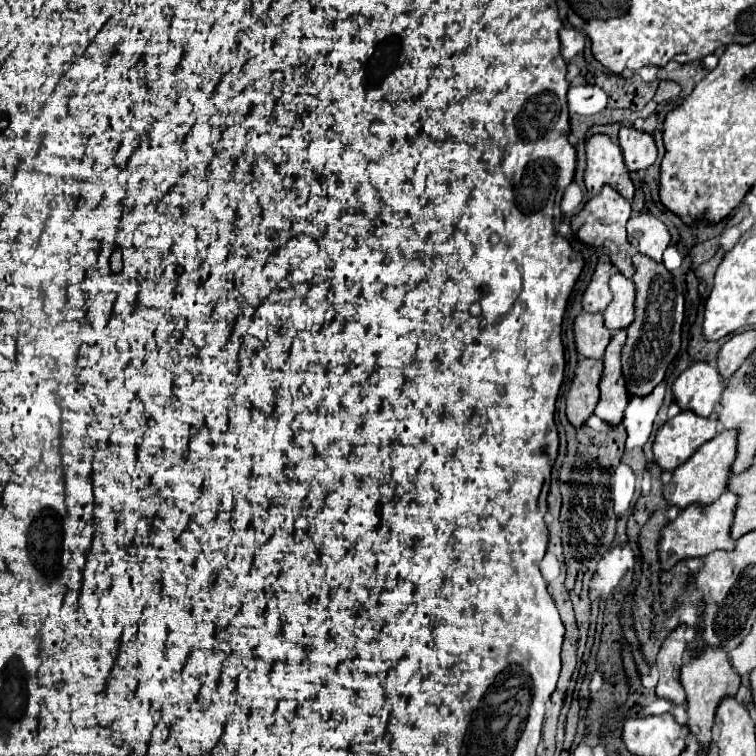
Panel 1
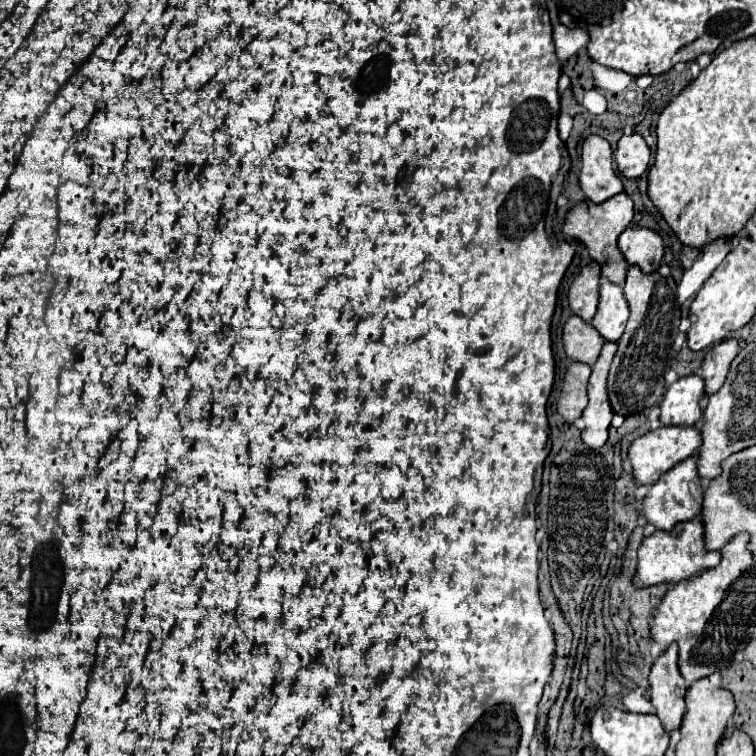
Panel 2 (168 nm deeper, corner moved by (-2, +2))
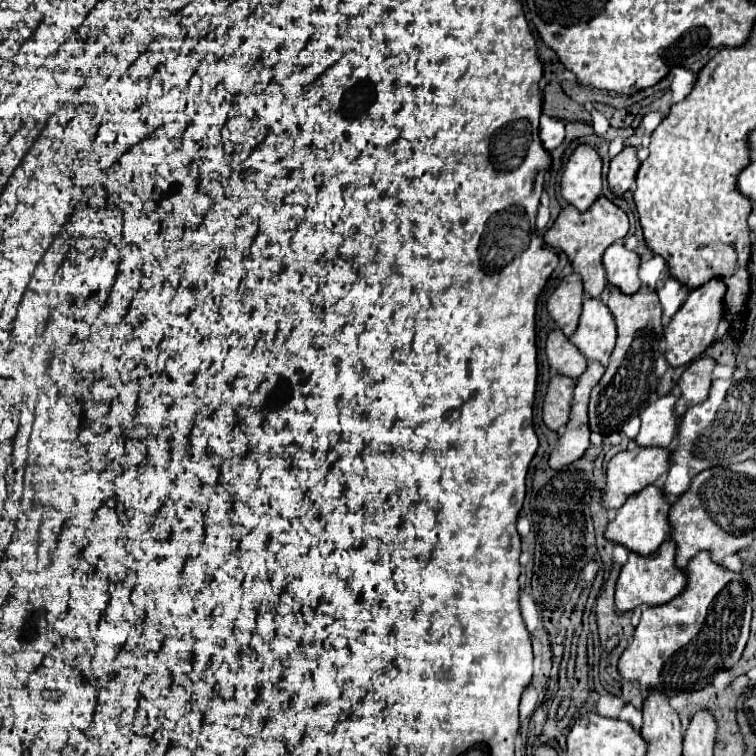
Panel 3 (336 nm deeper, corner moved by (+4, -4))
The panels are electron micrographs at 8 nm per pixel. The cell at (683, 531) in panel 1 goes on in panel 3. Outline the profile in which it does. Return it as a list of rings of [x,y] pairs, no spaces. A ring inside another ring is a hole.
[[[667,540],[663,542],[653,554],[641,556],[641,554],[629,554],[627,564],[621,568],[621,574],[617,578],[617,588],[615,588],[615,606],[621,612],[633,610],[641,604],[665,604],[677,594],[681,594],[687,586],[687,572],[675,566],[675,542]]]

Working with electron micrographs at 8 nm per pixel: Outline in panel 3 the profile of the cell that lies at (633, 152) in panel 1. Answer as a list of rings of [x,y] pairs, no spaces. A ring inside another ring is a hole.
[[[625,146],[609,164],[609,188],[615,194],[625,194],[627,190],[631,190],[639,166],[641,162],[637,160],[637,150],[633,146]]]

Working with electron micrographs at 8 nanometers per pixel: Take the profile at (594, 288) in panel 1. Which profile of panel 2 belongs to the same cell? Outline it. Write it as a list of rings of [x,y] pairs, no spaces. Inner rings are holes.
[[[597,262],[587,264],[569,288],[569,308],[575,316],[583,318],[583,322],[589,322],[597,312],[599,278],[601,278],[599,272],[601,268]]]

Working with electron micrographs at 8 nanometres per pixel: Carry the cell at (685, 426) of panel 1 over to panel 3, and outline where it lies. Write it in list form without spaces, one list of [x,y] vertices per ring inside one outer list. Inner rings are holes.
[[[635,446],[635,448],[615,454],[607,466],[607,486],[605,486],[605,494],[603,494],[603,506],[621,508],[629,496],[641,492],[645,486],[649,486],[649,484],[657,482],[661,476],[665,476],[669,472],[669,464],[671,464],[671,450],[659,448],[659,446],[649,446],[649,448]]]

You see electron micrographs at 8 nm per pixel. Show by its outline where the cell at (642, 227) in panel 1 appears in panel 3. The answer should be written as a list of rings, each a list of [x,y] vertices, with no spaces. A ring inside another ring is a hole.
[[[611,244],[603,254],[603,264],[611,286],[619,286],[625,294],[635,294],[641,288],[641,258],[635,250],[625,248],[623,244]]]

